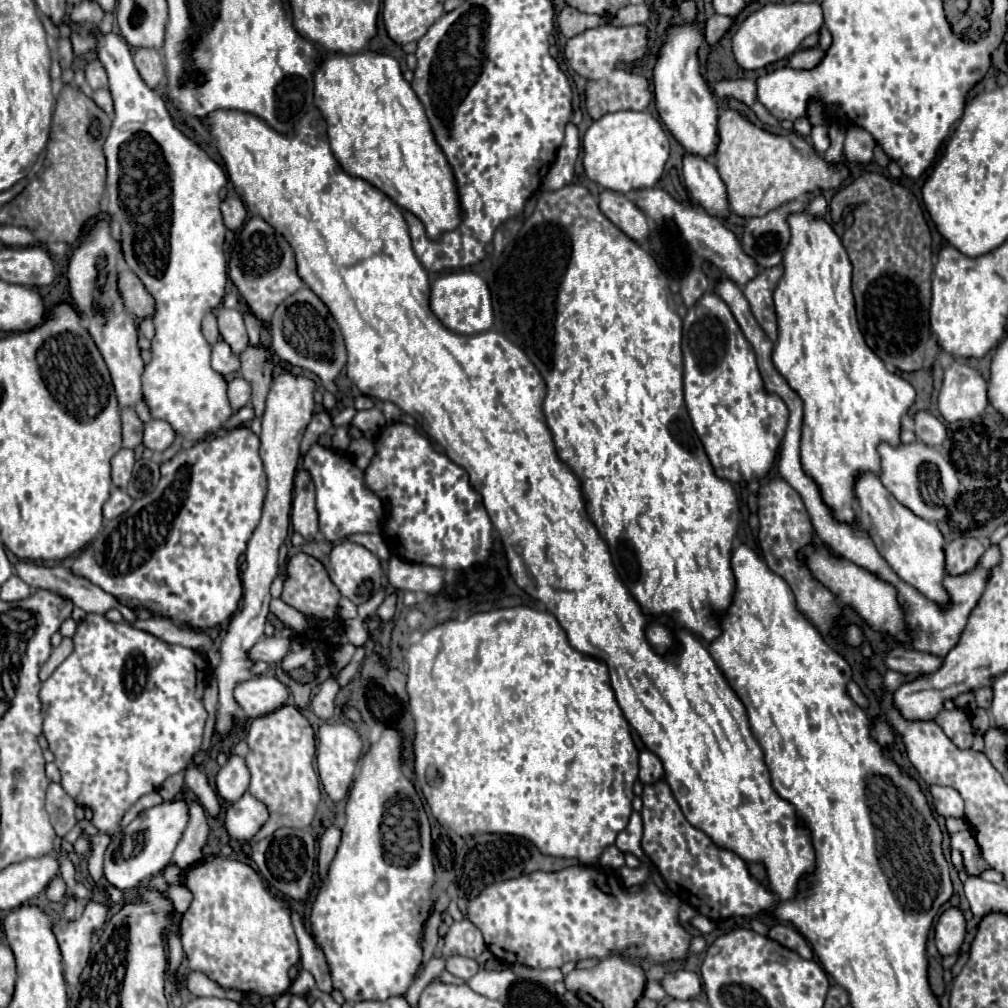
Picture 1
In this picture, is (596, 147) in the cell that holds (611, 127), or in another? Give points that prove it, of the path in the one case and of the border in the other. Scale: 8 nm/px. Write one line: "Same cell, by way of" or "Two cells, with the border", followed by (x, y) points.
Same cell, by way of (610, 143)

